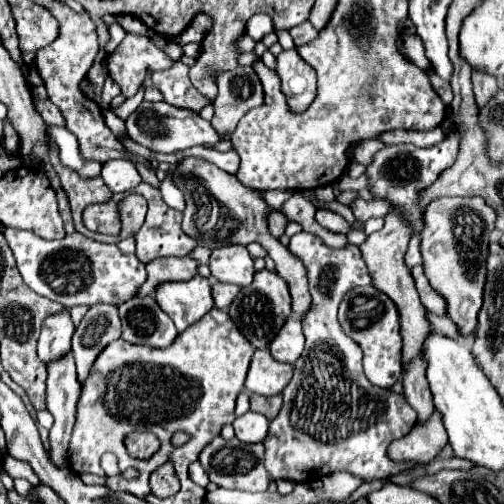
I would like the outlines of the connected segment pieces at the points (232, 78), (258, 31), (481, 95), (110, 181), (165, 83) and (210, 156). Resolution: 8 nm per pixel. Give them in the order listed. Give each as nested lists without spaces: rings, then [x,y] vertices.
[[[236,67],[234,71],[218,73],[218,97],[214,99],[212,125],[220,135],[230,135],[238,121],[264,101],[262,85],[252,67]]]
[[[254,15],[250,21],[248,21],[248,27],[246,27],[246,33],[254,39],[254,41],[260,41],[266,33],[272,33],[274,31],[274,25],[270,21],[268,15]]]
[[[478,69],[472,71],[472,85],[474,85],[474,95],[476,95],[476,103],[484,105],[486,99],[490,99],[498,89],[498,79],[496,77],[488,77],[488,73],[478,73]]]
[[[112,159],[102,165],[102,179],[112,193],[124,193],[134,189],[142,179],[128,159]]]
[[[176,61],[166,71],[154,71],[152,81],[164,95],[166,103],[170,103],[174,107],[182,107],[182,109],[200,111],[210,101],[208,101],[208,97],[204,97],[200,91],[194,89],[194,85],[190,83],[188,71],[190,71],[188,65],[184,65],[182,61]]]
[[[190,147],[190,149],[184,150],[182,153],[184,157],[198,157],[198,159],[208,159],[210,163],[214,163],[216,167],[224,169],[226,173],[236,173],[238,171],[238,153],[236,151],[226,151],[226,153],[220,153],[220,151],[214,151],[214,149],[208,149],[208,147]]]

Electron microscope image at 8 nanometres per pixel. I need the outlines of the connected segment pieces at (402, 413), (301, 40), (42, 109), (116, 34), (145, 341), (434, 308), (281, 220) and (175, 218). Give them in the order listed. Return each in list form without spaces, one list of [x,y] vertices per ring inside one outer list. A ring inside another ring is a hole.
[[[304,231],[290,239],[288,249],[304,263],[308,271],[312,305],[306,317],[302,317],[306,349],[300,355],[300,359],[294,363],[294,377],[288,383],[288,387],[282,391],[284,405],[276,415],[276,419],[270,423],[268,437],[264,439],[268,473],[274,479],[288,479],[294,483],[310,483],[314,479],[320,479],[336,471],[354,473],[354,477],[360,477],[362,481],[374,481],[374,479],[394,477],[396,473],[410,473],[426,465],[426,463],[412,463],[412,461],[390,461],[390,457],[386,457],[386,449],[390,447],[390,443],[394,439],[408,435],[416,425],[418,415],[406,403],[404,395],[398,395],[392,389],[378,389],[376,385],[370,385],[370,381],[362,371],[360,345],[356,345],[346,333],[342,333],[342,327],[338,325],[338,305],[342,303],[342,297],[354,287],[372,283],[372,277],[360,255],[360,249],[358,247],[328,249],[316,235]]]
[[[304,21],[302,25],[290,29],[290,35],[292,35],[292,39],[294,39],[294,45],[300,47],[300,45],[306,45],[306,43],[310,43],[312,39],[316,39],[318,29],[316,29],[310,21]]]
[[[36,101],[36,111],[40,113],[40,117],[44,119],[46,125],[56,125],[56,127],[64,127],[64,117],[60,113],[58,107],[54,107],[50,101]]]
[[[118,23],[110,25],[110,41],[108,41],[108,45],[106,45],[106,51],[112,53],[122,39],[124,39],[124,29],[122,29]]]
[[[134,297],[118,305],[122,339],[148,347],[170,347],[178,335],[172,319],[160,309],[154,297]]]
[[[416,265],[416,267],[412,269],[412,277],[414,277],[414,281],[416,281],[416,289],[418,289],[418,295],[420,295],[422,305],[424,305],[430,313],[440,315],[440,317],[446,317],[446,299],[444,299],[436,289],[430,287],[430,283],[428,283],[428,279],[426,279],[426,275],[424,275],[422,265]]]
[[[274,211],[274,213],[270,213],[268,223],[270,223],[270,233],[272,233],[274,237],[282,237],[282,235],[284,235],[284,231],[286,231],[286,225],[288,225],[290,221],[288,221],[282,213]]]
[[[140,183],[134,191],[140,191],[140,195],[148,201],[148,215],[146,215],[146,223],[142,225],[142,229],[136,233],[136,257],[142,263],[148,263],[152,259],[158,257],[184,257],[188,255],[198,243],[188,237],[182,229],[180,229],[180,221],[182,221],[182,213],[168,207],[160,195],[160,191],[148,183]]]

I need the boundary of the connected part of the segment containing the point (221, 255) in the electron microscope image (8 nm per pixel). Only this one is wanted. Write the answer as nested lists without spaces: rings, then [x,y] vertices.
[[[226,245],[214,249],[208,267],[214,279],[240,287],[250,285],[254,277],[254,261],[244,245]]]

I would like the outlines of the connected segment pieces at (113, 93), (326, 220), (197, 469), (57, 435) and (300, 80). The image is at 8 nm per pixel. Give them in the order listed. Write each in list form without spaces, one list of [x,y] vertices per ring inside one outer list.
[[[106,79],[102,90],[102,109],[108,110],[111,100],[119,94],[121,94],[120,87],[112,79]]]
[[[318,209],[316,211],[316,221],[322,227],[326,227],[328,231],[332,231],[332,233],[348,233],[352,229],[350,223],[342,215],[338,215],[338,213],[330,211],[330,209]]]
[[[196,461],[196,463],[190,465],[190,479],[192,479],[194,483],[198,483],[200,487],[206,487],[206,485],[208,485],[208,475],[204,473],[200,461]]]
[[[72,351],[62,357],[62,361],[50,361],[48,367],[48,387],[46,387],[46,399],[48,399],[48,411],[54,417],[54,425],[50,427],[50,451],[48,457],[52,461],[52,465],[58,465],[58,469],[66,469],[66,451],[68,451],[68,443],[70,443],[70,435],[72,435],[72,427],[74,427],[74,417],[76,417],[76,401],[78,401],[78,393],[80,393],[80,381],[76,375],[76,365],[74,365],[74,355]]]
[[[292,47],[288,51],[282,51],[276,57],[276,71],[282,79],[282,91],[290,103],[290,109],[304,111],[312,101],[316,93],[316,73],[310,69],[302,57],[298,57],[298,49]]]

